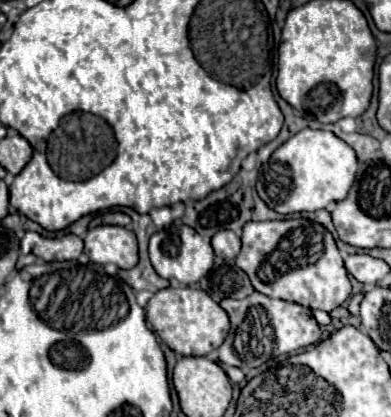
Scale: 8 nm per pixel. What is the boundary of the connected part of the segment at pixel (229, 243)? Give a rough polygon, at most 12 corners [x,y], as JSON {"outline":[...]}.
{"outline":[[216,233],[212,249],[216,257],[232,261],[240,253],[236,233]]}

